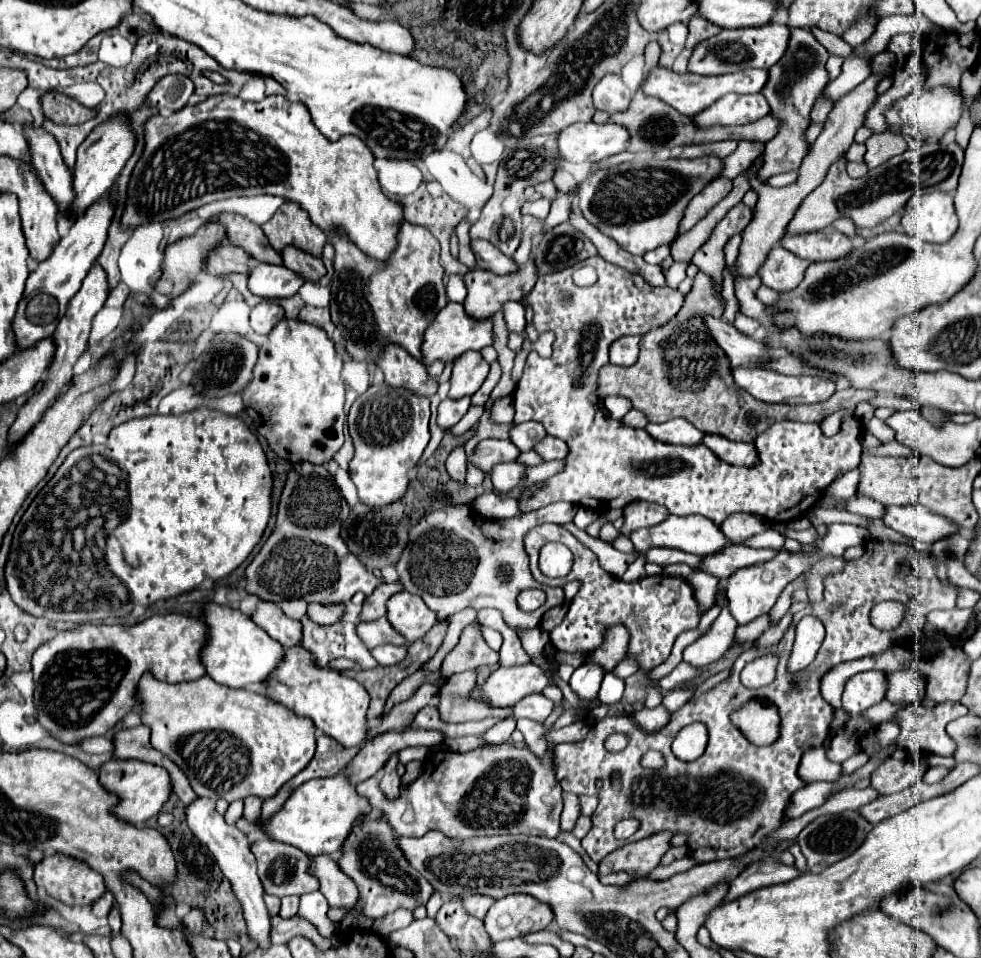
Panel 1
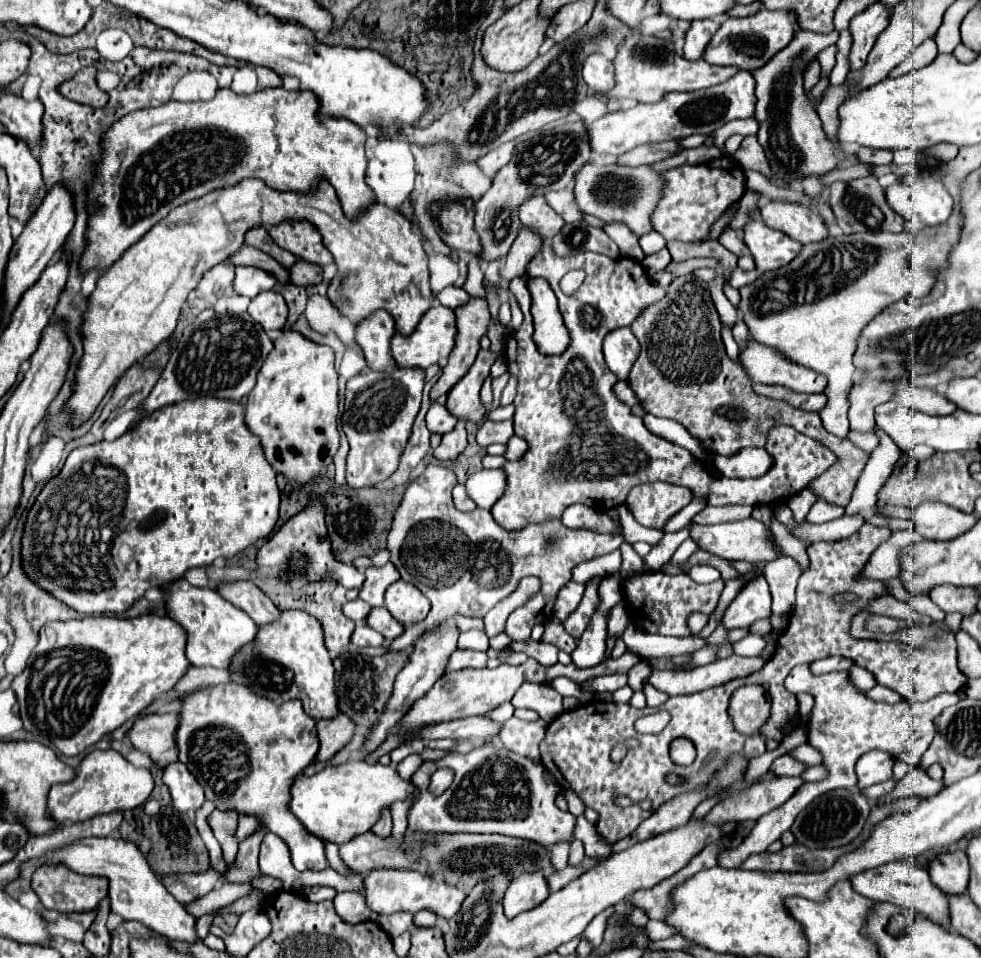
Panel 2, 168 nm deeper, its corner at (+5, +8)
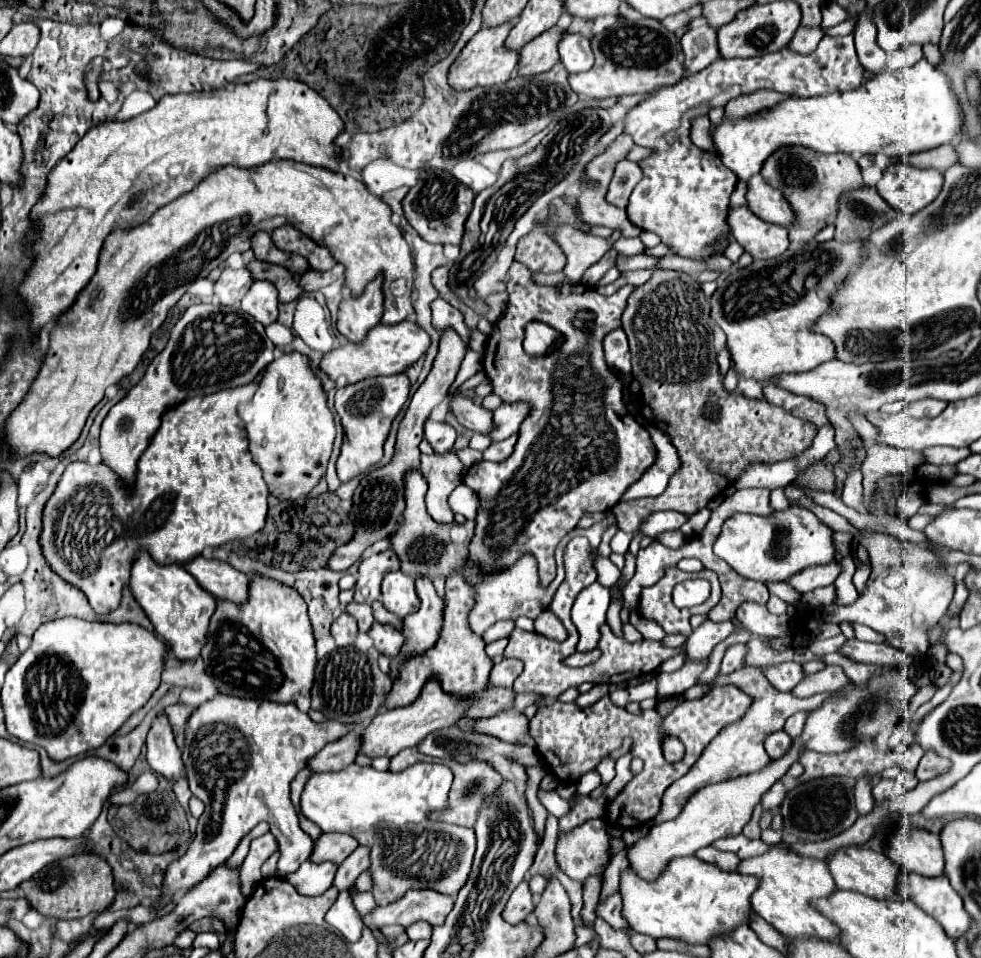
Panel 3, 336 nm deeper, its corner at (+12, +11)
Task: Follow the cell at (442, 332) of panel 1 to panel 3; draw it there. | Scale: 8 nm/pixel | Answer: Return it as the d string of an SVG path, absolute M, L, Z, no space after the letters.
M400 322L394 326L386 324L376 324L362 342L354 344L348 342L342 348L336 348L328 354L324 354L320 362L320 370L334 382L342 376L346 384L360 382L364 378L376 378L376 376L390 376L390 374L400 374L404 372L410 364L414 364L422 354L426 354L430 346L430 336L416 326L416 322Z

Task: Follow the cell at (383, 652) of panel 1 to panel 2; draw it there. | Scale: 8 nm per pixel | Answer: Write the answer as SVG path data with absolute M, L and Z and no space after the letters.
M357 625L351 643L357 647L385 647L385 637L375 633L371 627L367 625Z

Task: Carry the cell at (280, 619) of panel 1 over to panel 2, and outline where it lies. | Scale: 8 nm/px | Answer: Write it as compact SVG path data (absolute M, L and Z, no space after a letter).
M237 581L237 583L223 583L217 589L227 601L231 601L235 607L245 611L257 625L269 625L271 621L277 621L279 609L277 605L251 581Z

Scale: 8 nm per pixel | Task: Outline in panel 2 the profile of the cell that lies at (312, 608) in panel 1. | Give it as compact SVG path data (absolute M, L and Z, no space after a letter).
M355 599L355 601L349 601L349 603L343 605L343 613L345 613L349 619L353 619L355 623L365 621L369 609L371 609L371 607L369 607L363 599Z

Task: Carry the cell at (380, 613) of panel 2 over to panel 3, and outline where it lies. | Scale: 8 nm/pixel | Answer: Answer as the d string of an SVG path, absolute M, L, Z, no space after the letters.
M374 622L374 626L368 632L368 636L374 642L374 650L378 654L388 656L388 658L396 658L400 648L402 648L402 644L404 644L404 636L396 628L386 626L386 624L378 624L378 622Z

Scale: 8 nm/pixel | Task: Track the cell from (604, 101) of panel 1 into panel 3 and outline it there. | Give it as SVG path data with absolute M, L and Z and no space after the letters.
M564 32L558 42L558 52L560 52L560 62L564 64L564 68L570 74L586 72L594 64L594 54L592 54L590 42L582 34Z

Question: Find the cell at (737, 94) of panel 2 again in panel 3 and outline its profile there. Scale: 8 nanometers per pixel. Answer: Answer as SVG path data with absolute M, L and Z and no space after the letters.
M824 36L818 44L818 48L812 54L796 54L788 48L776 52L776 54L764 54L756 58L718 58L714 64L704 68L698 74L692 74L684 78L684 82L676 86L666 86L660 92L652 94L644 102L640 102L636 108L630 110L626 116L624 132L634 138L634 144L642 148L650 148L652 154L638 164L642 168L644 178L634 188L630 202L628 202L628 218L632 224L636 224L642 230L650 230L660 236L660 240L678 256L692 258L692 260L708 260L716 254L724 254L730 238L730 228L726 224L728 206L730 206L730 194L738 182L736 174L728 170L718 154L704 152L690 140L690 122L698 114L708 114L714 106L726 106L730 98L736 98L740 94L748 94L760 88L776 90L790 96L820 96L830 92L844 92L854 90L856 86L862 86L864 82L864 68L860 66L856 58L854 38L852 36L838 36L828 38Z

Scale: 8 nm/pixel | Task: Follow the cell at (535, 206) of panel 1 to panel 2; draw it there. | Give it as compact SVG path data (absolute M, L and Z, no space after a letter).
M531 195L519 205L519 219L523 225L533 227L537 233L543 235L543 239L553 237L561 231L563 219L545 203L541 195Z

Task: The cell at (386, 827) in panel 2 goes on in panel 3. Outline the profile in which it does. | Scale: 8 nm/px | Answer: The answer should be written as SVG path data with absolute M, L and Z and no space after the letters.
M358 846L338 868L334 886L338 890L350 890L354 886L354 880L370 866L370 850L366 846Z

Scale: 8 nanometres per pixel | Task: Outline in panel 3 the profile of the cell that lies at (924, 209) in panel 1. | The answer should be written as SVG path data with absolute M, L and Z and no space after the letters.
M898 160L884 170L876 190L892 208L912 216L940 194L942 174L938 170L920 170L906 160Z

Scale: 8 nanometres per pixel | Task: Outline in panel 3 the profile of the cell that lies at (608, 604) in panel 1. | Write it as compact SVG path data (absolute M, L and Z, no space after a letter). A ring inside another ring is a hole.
M668 568L668 570L664 572L664 576L662 576L656 584L652 584L652 586L648 586L648 588L642 590L642 594L640 594L640 614L656 620L656 622L666 630L666 634L684 634L684 636L688 636L688 634L692 634L690 618L692 618L694 614L708 614L708 612L720 602L720 594L722 594L722 592L720 592L720 584L718 584L718 578L716 578L716 574L714 574L712 570L682 572L682 570L678 570L678 568ZM690 578L706 578L706 580L712 584L712 594L710 594L710 598L708 598L704 604L700 604L700 606L696 606L696 608L676 608L674 602L672 602L672 590L674 590L674 586L676 586L678 582L684 582L684 580L690 580Z

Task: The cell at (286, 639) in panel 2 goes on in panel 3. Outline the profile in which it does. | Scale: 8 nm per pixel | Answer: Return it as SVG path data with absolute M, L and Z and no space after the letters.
M252 572L248 586L248 600L244 604L216 600L216 610L210 618L208 626L208 642L202 650L202 660L206 664L206 672L216 684L220 692L228 692L238 698L256 698L270 702L290 702L294 694L302 688L310 690L316 668L316 648L312 624L306 614L306 602L282 582L266 578L258 572Z

